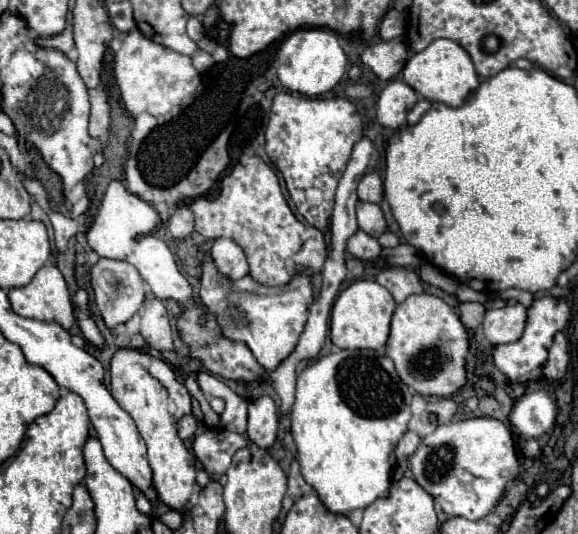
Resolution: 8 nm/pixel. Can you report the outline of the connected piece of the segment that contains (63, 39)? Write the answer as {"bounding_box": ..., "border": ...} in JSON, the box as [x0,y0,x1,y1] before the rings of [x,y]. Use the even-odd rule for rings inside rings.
{"bounding_box":[47,21,73,53],"border":[[[67,21],[67,27],[63,33],[59,33],[57,37],[49,37],[47,39],[47,47],[57,47],[63,53],[69,53],[73,49],[73,33],[71,33],[71,21]]]}

